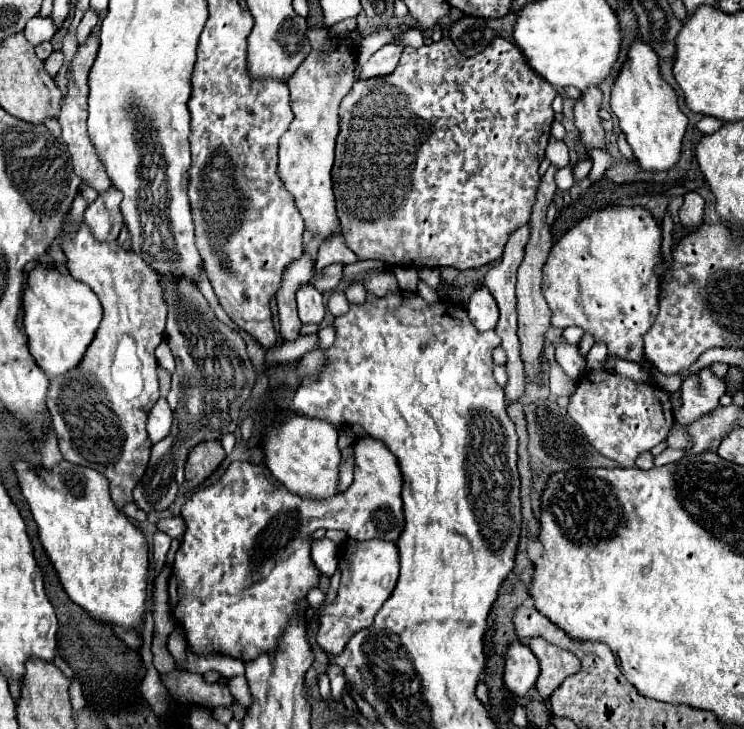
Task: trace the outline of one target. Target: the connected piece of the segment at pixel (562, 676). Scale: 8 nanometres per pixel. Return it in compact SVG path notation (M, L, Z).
M531 639L529 643L531 651L535 653L535 657L539 659L541 665L541 675L537 679L537 691L539 695L547 701L553 691L571 675L581 671L581 663L575 655L571 655L569 651L563 651L551 643L547 643L545 639Z

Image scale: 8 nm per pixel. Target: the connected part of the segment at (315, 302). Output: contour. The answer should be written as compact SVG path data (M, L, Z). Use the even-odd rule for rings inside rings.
M305 283L305 285L297 287L295 301L297 301L299 319L303 323L321 323L321 319L325 315L323 295L311 283Z

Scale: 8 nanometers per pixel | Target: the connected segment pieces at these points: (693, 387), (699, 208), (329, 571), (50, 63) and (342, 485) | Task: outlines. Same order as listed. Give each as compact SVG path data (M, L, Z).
M703 367L701 371L685 377L681 385L683 405L675 411L675 421L681 427L691 425L701 415L707 415L719 407L719 399L727 393L727 385L721 377L717 377L711 367Z
M685 195L683 207L679 209L679 217L691 233L699 231L699 227L703 225L703 207L705 201L701 195Z
M315 539L311 543L311 557L323 575L333 575L337 569L337 547L331 539Z
M54 51L52 54L44 61L44 68L51 77L57 75L59 69L63 64L63 54L59 51Z
M353 445L345 447L343 451L343 463L341 463L341 481L339 481L339 491L345 491L351 481L353 481L353 471L355 471L355 457L353 457Z

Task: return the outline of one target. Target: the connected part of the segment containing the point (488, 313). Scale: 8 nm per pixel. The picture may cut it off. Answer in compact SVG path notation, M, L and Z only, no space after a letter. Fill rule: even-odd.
M479 287L471 295L469 305L467 305L467 315L469 315L471 323L475 323L477 331L483 333L483 331L495 329L497 319L499 319L499 309L497 309L493 295L485 287Z

